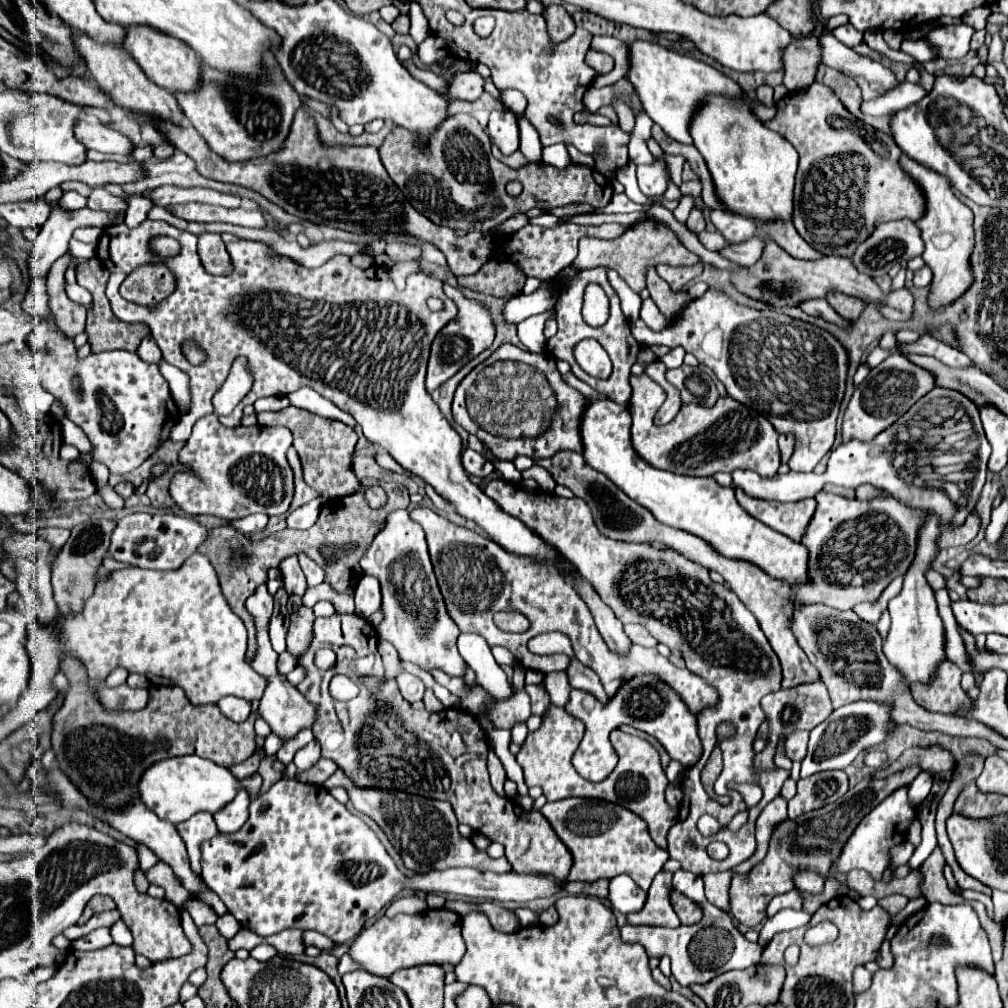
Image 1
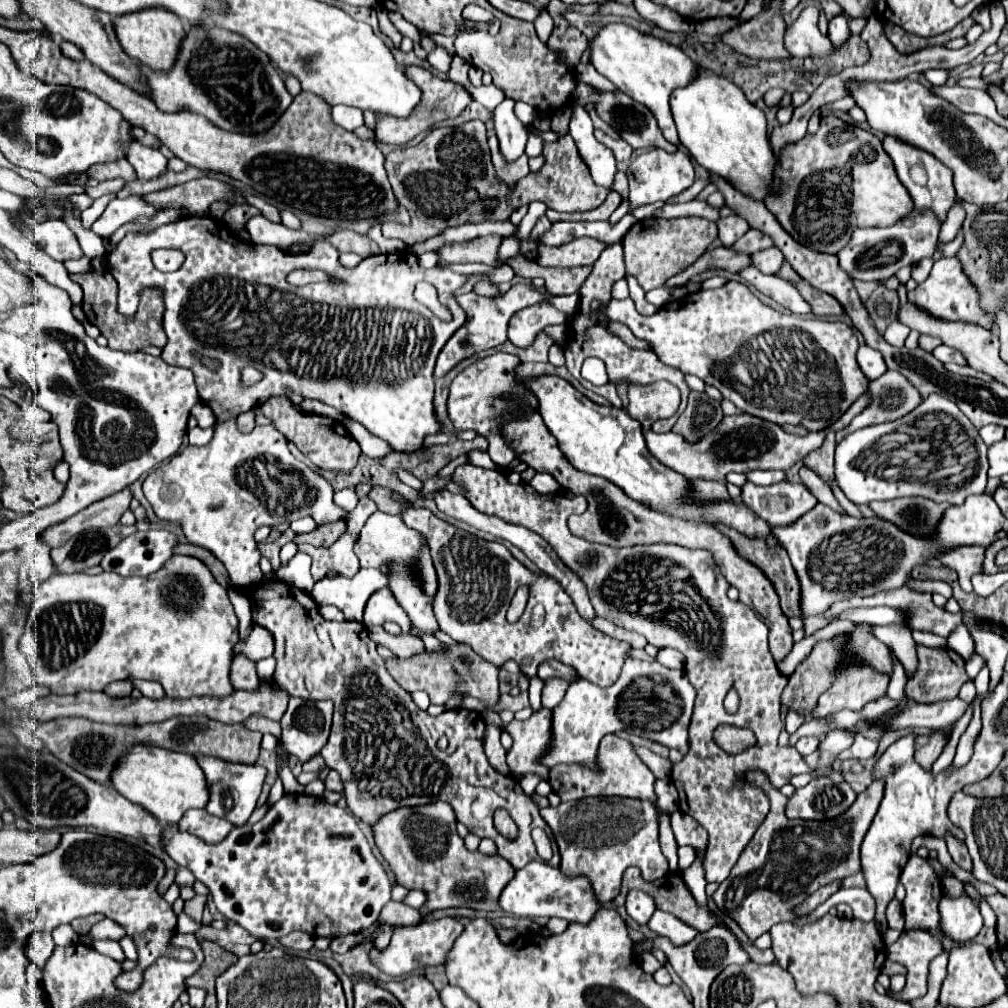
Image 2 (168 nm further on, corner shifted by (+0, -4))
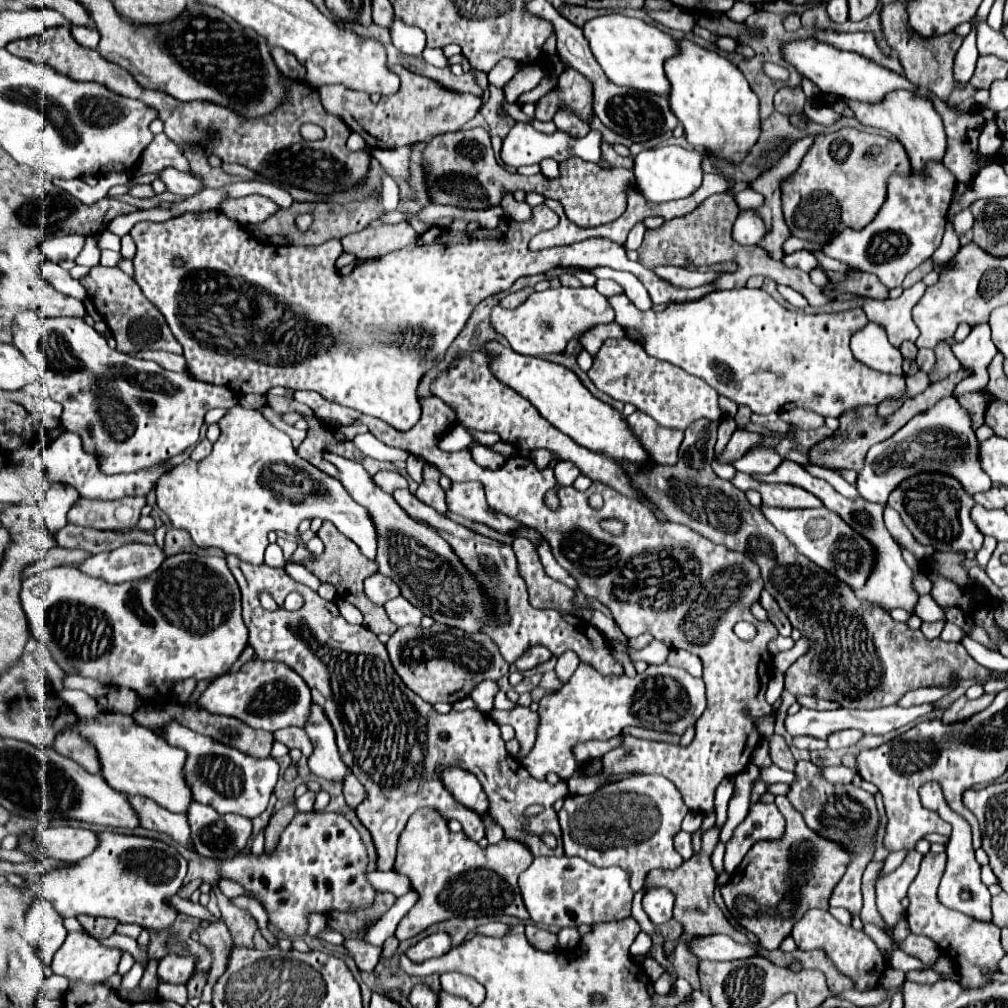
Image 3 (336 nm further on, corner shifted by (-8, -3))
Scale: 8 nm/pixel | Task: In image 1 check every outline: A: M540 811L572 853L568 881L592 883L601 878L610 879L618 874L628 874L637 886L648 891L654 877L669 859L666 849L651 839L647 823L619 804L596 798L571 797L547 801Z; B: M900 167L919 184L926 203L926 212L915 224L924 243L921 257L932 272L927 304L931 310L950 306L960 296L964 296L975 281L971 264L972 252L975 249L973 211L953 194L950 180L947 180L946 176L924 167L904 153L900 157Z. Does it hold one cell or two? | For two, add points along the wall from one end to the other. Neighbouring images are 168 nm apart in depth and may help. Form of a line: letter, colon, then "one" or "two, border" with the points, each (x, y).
A: one
B: one

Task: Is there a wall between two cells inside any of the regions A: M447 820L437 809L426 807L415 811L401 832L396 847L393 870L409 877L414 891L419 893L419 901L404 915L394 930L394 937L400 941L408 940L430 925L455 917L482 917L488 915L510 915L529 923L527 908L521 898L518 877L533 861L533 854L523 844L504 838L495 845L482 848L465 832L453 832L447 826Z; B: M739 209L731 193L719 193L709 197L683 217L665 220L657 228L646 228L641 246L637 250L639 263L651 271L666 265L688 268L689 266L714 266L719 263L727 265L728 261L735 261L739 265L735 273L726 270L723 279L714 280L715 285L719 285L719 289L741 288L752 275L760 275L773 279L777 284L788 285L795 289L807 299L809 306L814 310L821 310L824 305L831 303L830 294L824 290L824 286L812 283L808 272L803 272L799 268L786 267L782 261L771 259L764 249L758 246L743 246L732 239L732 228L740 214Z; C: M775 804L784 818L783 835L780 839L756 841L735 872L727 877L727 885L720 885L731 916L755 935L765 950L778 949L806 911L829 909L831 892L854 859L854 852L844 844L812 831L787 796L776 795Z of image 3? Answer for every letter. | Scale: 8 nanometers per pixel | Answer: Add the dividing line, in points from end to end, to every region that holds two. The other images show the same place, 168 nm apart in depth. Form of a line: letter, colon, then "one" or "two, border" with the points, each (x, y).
A: one
B: one
C: one

